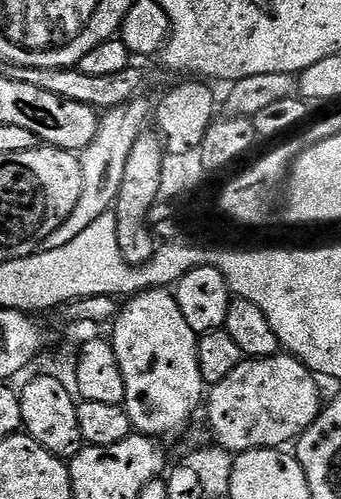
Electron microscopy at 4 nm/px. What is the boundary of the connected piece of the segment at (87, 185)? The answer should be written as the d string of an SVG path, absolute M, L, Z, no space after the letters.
M131 101L101 116L95 139L78 155L82 174L80 201L76 201L76 209L72 209L72 213L68 213L68 217L43 241L41 250L59 249L68 244L68 241L75 240L77 235L84 233L84 229L88 229L88 225L92 225L92 221L104 217L104 213L108 213L115 206L120 184L124 182L124 165L128 161L128 153L132 153L132 145L140 134L138 105Z

